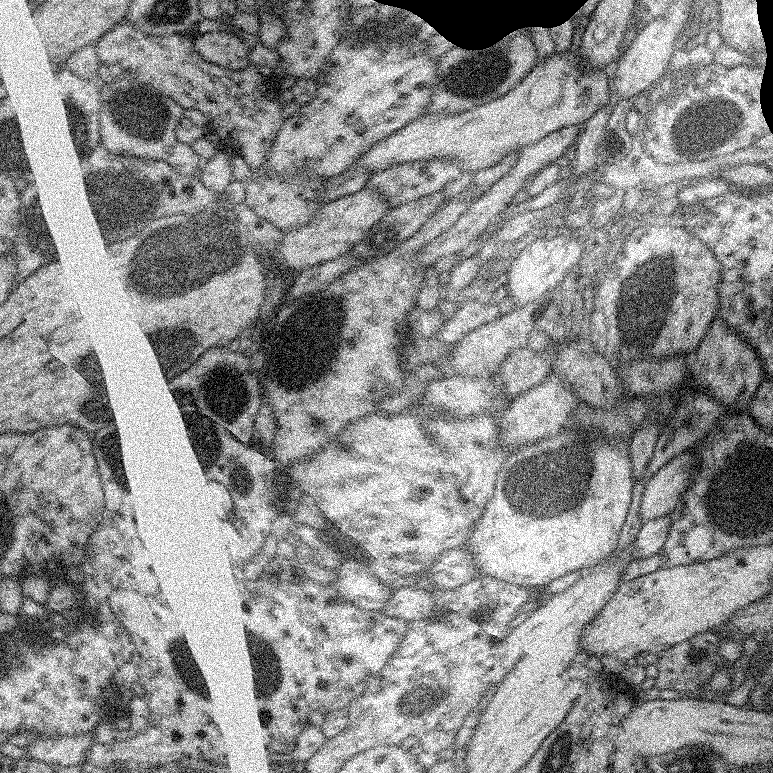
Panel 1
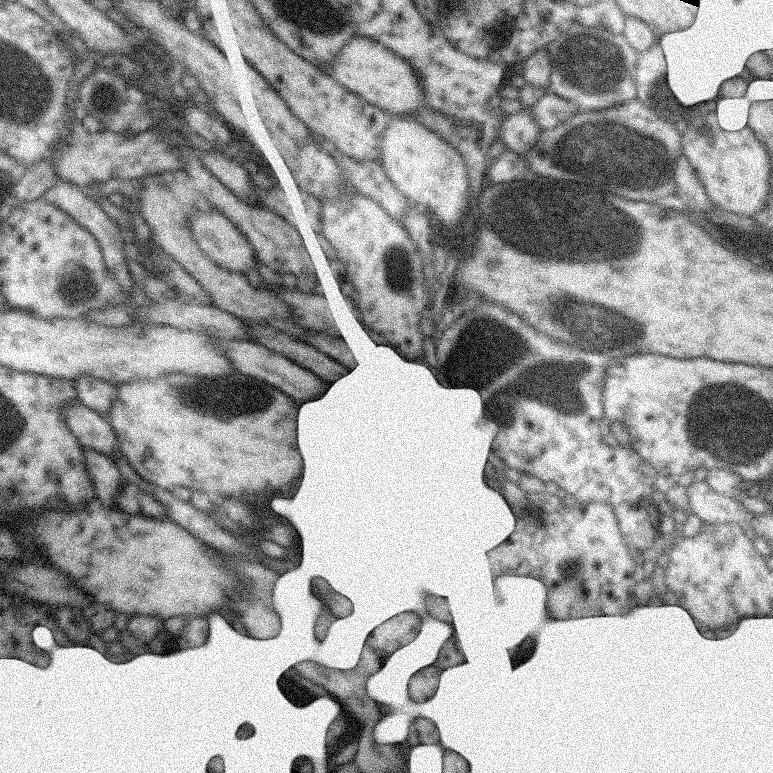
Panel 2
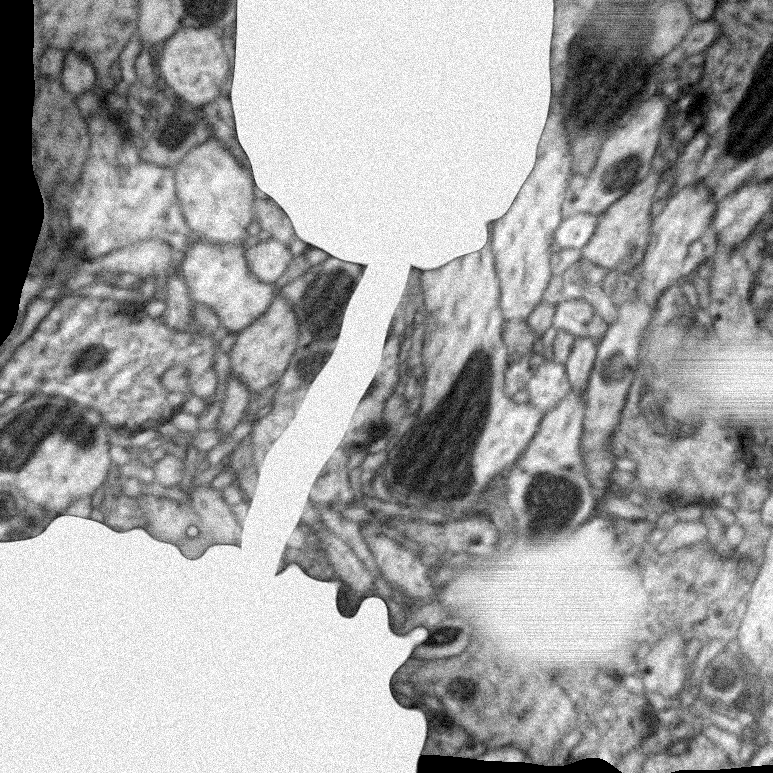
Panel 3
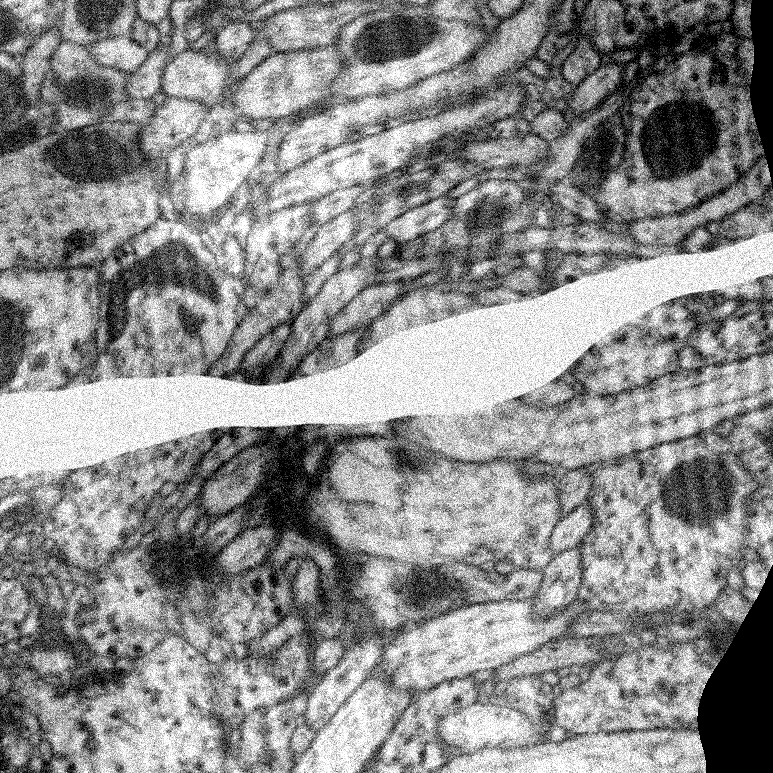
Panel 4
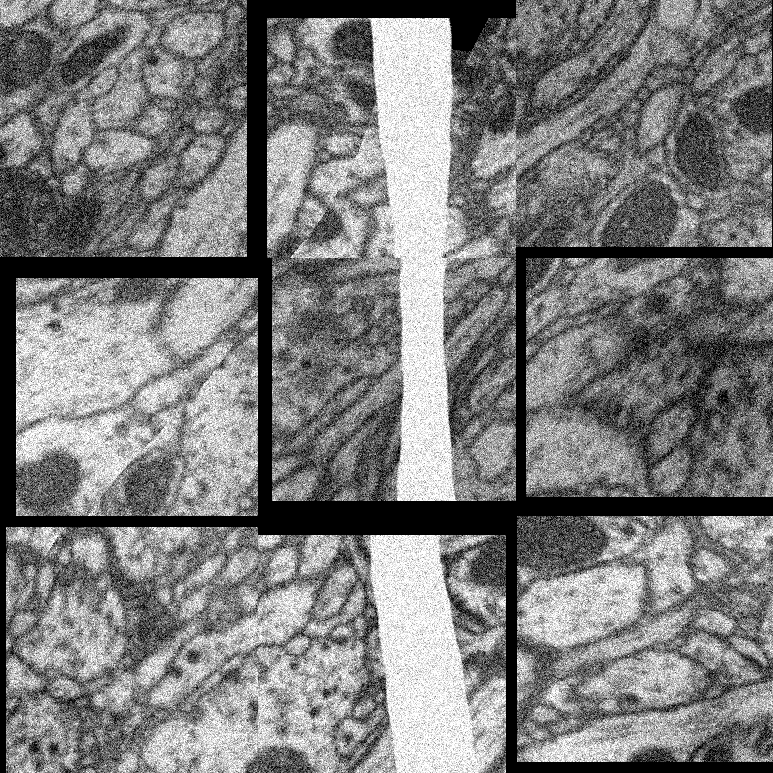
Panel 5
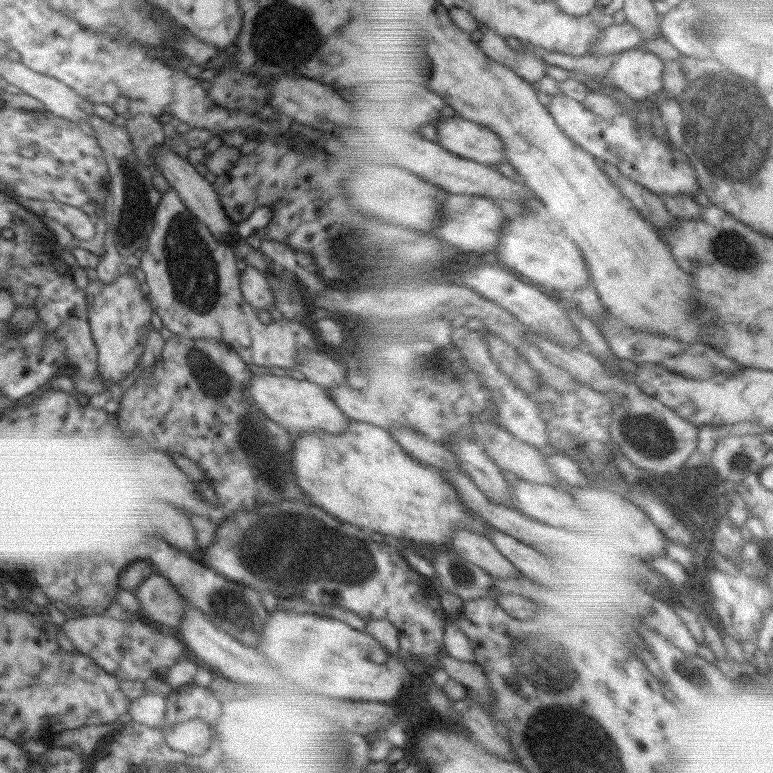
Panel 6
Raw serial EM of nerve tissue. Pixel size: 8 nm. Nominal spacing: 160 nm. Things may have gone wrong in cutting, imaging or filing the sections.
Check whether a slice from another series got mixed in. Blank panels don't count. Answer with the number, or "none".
3

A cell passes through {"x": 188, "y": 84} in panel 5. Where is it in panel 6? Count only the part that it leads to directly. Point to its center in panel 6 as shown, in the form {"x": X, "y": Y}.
{"x": 579, "y": 0}

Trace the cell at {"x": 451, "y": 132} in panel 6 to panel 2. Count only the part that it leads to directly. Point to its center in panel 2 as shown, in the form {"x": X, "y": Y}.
{"x": 362, "y": 66}

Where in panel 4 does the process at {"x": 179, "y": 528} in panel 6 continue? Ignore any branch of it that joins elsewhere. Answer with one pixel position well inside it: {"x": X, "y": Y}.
{"x": 569, "y": 532}

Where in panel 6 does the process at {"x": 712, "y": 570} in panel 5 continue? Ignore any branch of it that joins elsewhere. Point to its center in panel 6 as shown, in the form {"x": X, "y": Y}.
{"x": 159, "y": 602}

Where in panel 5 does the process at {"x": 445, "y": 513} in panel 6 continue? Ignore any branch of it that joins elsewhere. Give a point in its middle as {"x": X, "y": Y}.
{"x": 489, "y": 467}

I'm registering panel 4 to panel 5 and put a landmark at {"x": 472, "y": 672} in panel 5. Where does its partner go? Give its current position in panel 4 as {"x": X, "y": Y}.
{"x": 312, "y": 715}

